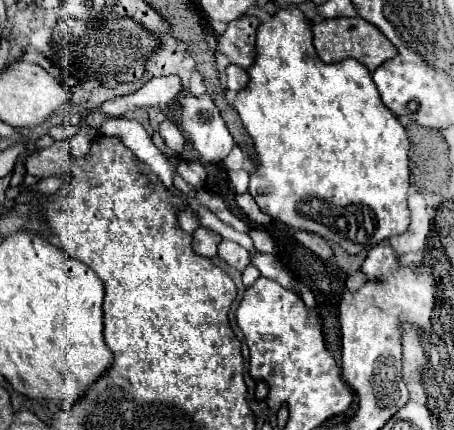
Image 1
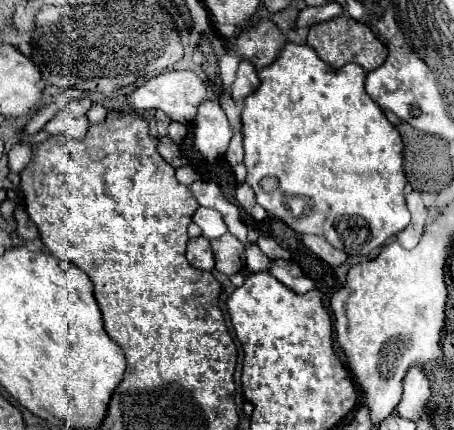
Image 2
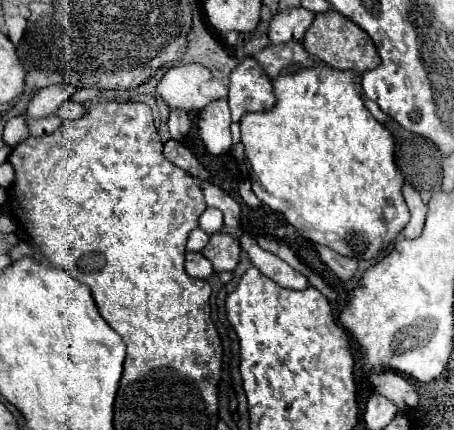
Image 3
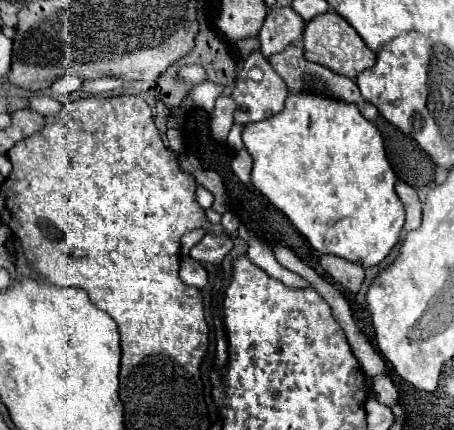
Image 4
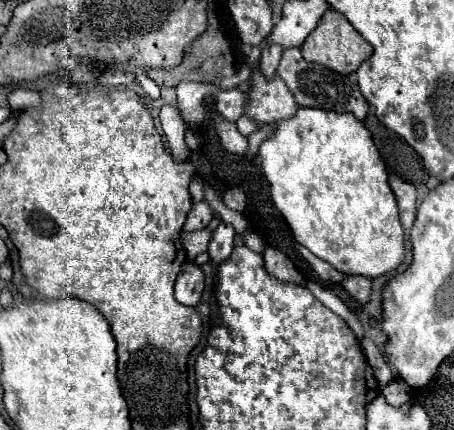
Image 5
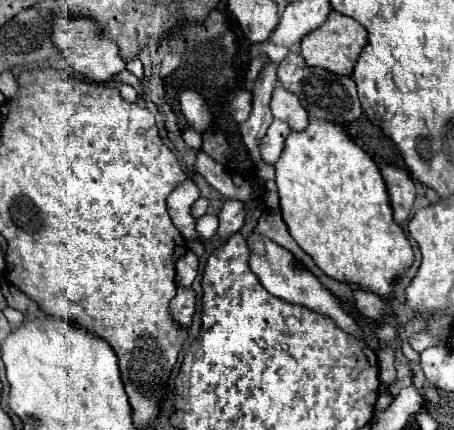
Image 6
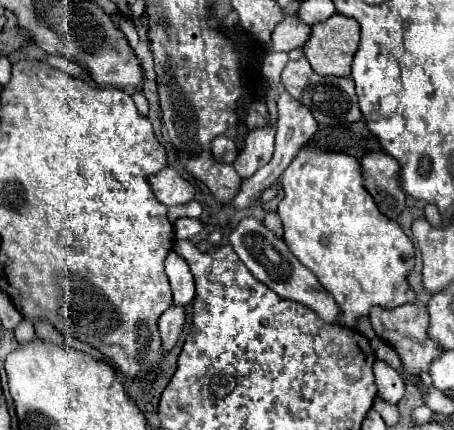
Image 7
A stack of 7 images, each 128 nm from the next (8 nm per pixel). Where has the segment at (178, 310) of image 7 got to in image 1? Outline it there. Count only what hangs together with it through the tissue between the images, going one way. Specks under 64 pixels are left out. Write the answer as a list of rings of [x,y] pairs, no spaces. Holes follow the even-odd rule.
[[[198,228],[194,234],[192,234],[192,248],[196,254],[204,256],[204,258],[214,258],[216,256],[216,250],[218,250],[218,244],[220,244],[220,236],[206,230],[206,228]]]

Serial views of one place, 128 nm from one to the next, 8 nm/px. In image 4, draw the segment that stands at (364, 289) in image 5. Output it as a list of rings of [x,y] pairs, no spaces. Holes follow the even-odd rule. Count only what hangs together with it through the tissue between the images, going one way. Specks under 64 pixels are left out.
[[[322,256],[320,260],[322,268],[334,278],[334,282],[342,284],[350,292],[358,292],[362,282],[364,282],[364,268],[360,264],[348,262],[348,260],[338,260],[336,256]]]

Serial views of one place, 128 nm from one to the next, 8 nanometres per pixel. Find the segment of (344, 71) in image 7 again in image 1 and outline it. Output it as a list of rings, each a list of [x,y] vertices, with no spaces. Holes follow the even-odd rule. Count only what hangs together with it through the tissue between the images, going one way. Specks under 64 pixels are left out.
[[[362,18],[324,20],[324,22],[312,26],[312,34],[314,34],[314,46],[318,50],[320,60],[328,62],[328,64],[330,62],[340,62],[344,58],[356,58],[370,72],[374,72],[382,62],[396,56],[396,48],[392,46],[392,42],[384,34],[380,34],[380,30],[376,26],[372,26],[370,22],[366,22]]]

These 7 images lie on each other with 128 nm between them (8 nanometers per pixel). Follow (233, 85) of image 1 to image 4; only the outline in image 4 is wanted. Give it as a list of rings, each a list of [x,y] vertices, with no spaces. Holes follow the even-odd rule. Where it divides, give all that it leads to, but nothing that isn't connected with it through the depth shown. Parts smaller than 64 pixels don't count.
[[[252,52],[244,60],[244,66],[238,72],[236,84],[232,90],[232,98],[238,104],[234,120],[240,124],[248,124],[248,122],[258,122],[258,120],[270,118],[270,116],[284,110],[286,96],[288,96],[288,88],[286,88],[284,80],[280,80],[280,76],[274,72],[274,68],[270,68],[268,60],[260,52]]]

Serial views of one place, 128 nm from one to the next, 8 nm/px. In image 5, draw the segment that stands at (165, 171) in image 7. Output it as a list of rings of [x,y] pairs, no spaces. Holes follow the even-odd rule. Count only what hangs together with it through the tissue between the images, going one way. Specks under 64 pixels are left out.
[[[202,228],[202,230],[194,230],[194,232],[184,232],[180,234],[180,240],[188,252],[188,258],[194,260],[200,252],[206,252],[208,250],[208,242],[212,238],[212,232],[208,228]]]

